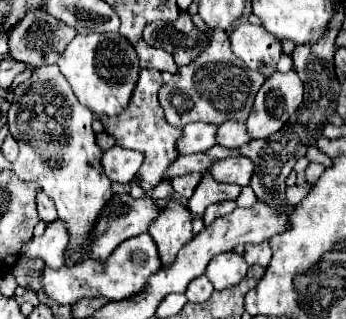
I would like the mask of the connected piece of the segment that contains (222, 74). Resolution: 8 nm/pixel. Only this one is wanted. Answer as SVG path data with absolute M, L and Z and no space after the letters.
M193 16L193 23L209 34L209 46L207 50L203 50L203 54L199 54L199 58L195 58L195 62L177 68L171 82L161 86L159 102L165 110L167 122L175 128L183 128L189 122L207 124L223 124L227 120L245 122L249 112L253 110L255 94L259 86L263 86L265 76L255 70L235 66L235 56L229 46L229 34L225 30L207 28L207 24L199 16Z

